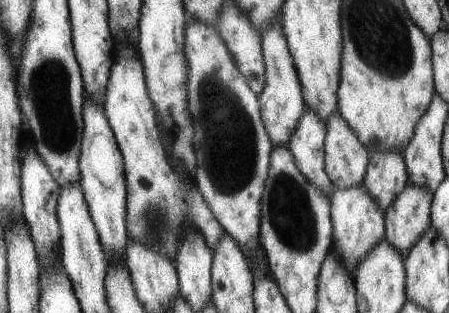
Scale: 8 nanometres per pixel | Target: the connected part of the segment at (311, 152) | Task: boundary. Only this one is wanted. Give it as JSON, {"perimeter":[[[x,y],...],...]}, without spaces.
{"perimeter":[[[305,109],[286,147],[294,157],[296,169],[302,172],[306,181],[310,181],[310,185],[314,185],[326,197],[330,197],[334,187],[324,171],[322,149],[324,135],[325,124],[320,121],[320,117],[316,117],[312,109]]]}

